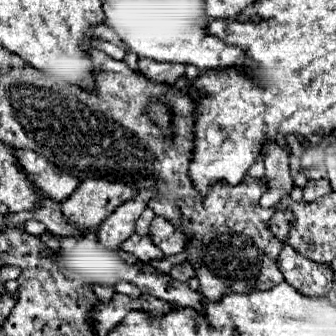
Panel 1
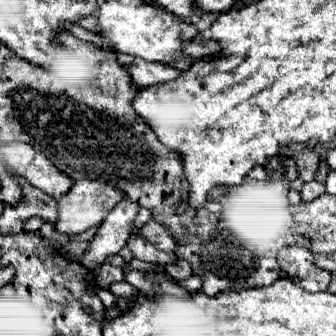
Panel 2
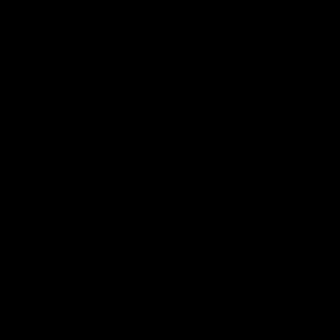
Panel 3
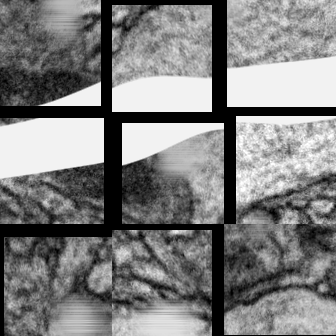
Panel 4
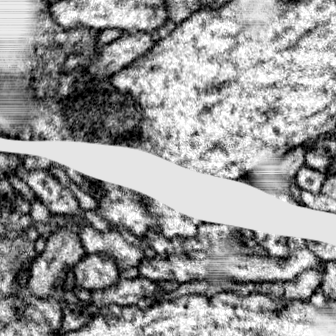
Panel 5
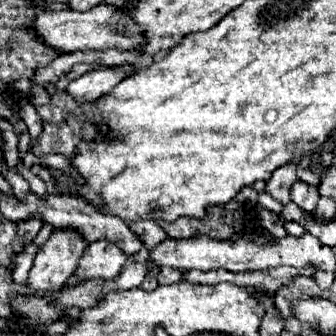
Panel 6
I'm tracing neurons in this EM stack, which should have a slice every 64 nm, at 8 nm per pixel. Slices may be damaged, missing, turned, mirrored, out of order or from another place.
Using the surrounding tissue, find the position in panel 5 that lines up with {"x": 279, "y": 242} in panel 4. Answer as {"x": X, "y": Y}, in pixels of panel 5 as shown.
{"x": 271, "y": 251}

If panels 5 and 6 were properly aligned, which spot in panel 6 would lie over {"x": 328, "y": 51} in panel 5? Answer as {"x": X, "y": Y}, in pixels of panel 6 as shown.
{"x": 325, "y": 59}

